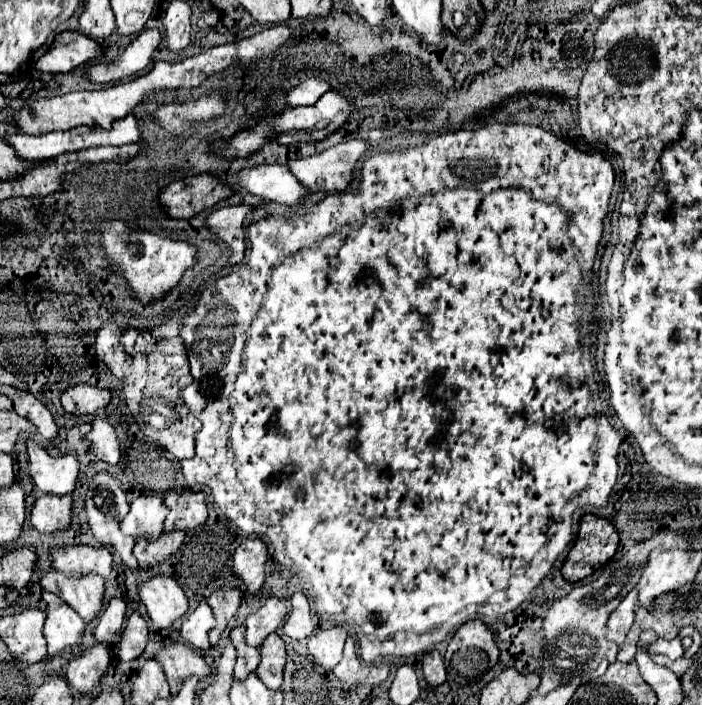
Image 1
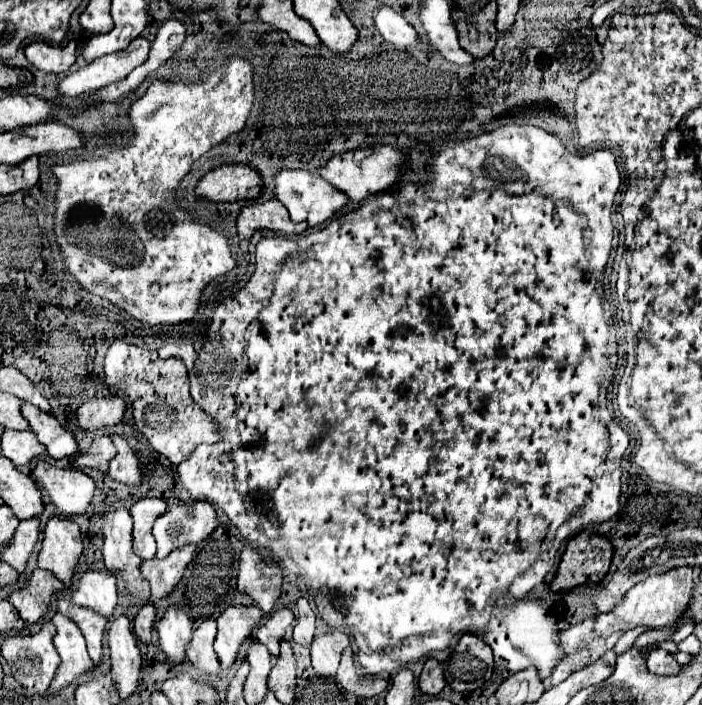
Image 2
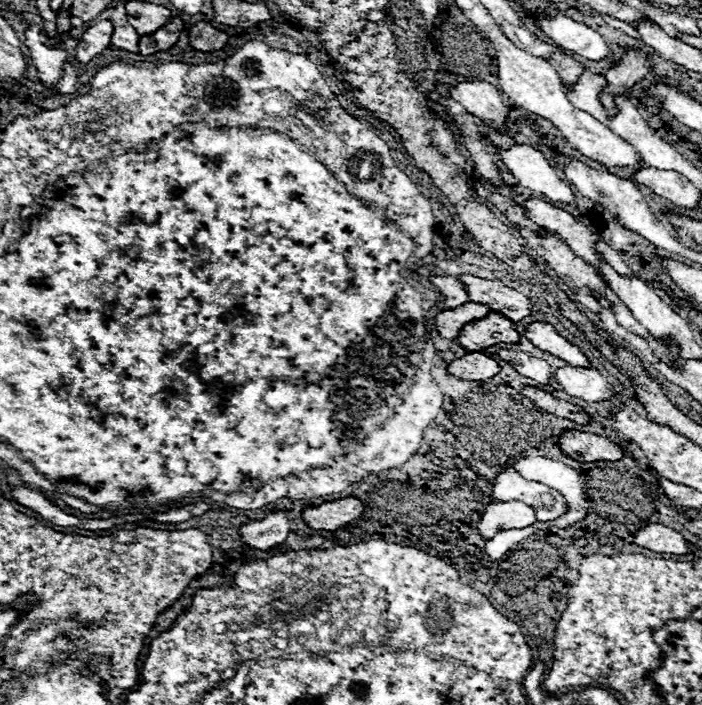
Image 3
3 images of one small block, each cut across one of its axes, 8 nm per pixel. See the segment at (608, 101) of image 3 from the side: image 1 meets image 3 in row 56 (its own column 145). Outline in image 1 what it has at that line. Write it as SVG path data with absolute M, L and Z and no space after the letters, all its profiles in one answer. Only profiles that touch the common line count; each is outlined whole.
M134 612L128 618L128 622L126 622L126 628L124 628L124 634L122 634L122 642L118 644L120 662L136 660L144 652L146 642L148 642L146 620L138 612Z

